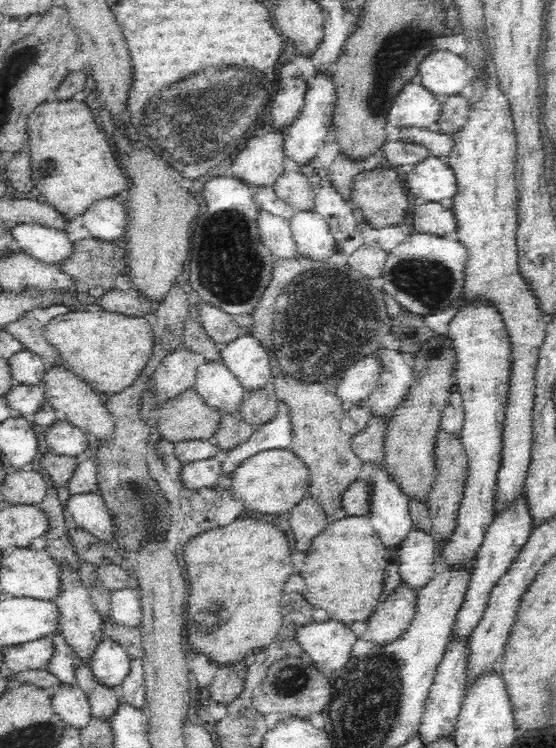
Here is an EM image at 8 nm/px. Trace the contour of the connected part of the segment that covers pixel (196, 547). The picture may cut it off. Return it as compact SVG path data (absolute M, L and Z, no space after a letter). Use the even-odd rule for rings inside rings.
M238 516L230 524L201 532L183 544L182 559L189 580L187 644L218 664L208 692L212 700L225 706L242 692L247 670L245 657L268 646L282 626L280 599L286 580L294 572L288 539L283 530L270 522ZM204 614L216 614L216 620L206 624Z

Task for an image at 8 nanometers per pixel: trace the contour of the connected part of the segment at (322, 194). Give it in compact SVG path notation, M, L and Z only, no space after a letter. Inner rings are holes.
M328 177L322 180L321 186L315 191L313 211L321 214L328 223L330 232L334 235L334 254L336 255L340 253L346 254L346 256L353 255L364 244L364 238L360 229L358 229L360 219L353 208L352 204L344 201L340 194L336 192Z

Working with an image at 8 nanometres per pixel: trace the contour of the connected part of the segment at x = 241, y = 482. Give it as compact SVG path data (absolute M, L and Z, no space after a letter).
M274 448L263 450L234 470L229 479L232 495L245 502L248 511L278 515L291 511L302 499L307 498L310 486L310 469L291 449Z

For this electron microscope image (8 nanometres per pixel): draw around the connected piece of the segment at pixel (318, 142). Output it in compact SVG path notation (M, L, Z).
M332 72L315 74L307 79L309 84L306 91L305 103L296 120L289 126L289 130L282 132L282 150L284 158L292 160L298 164L298 170L303 166L307 167L316 154L324 148L324 138L328 134L328 128L332 124L332 114L336 104L336 93L334 93L334 83L332 83Z

